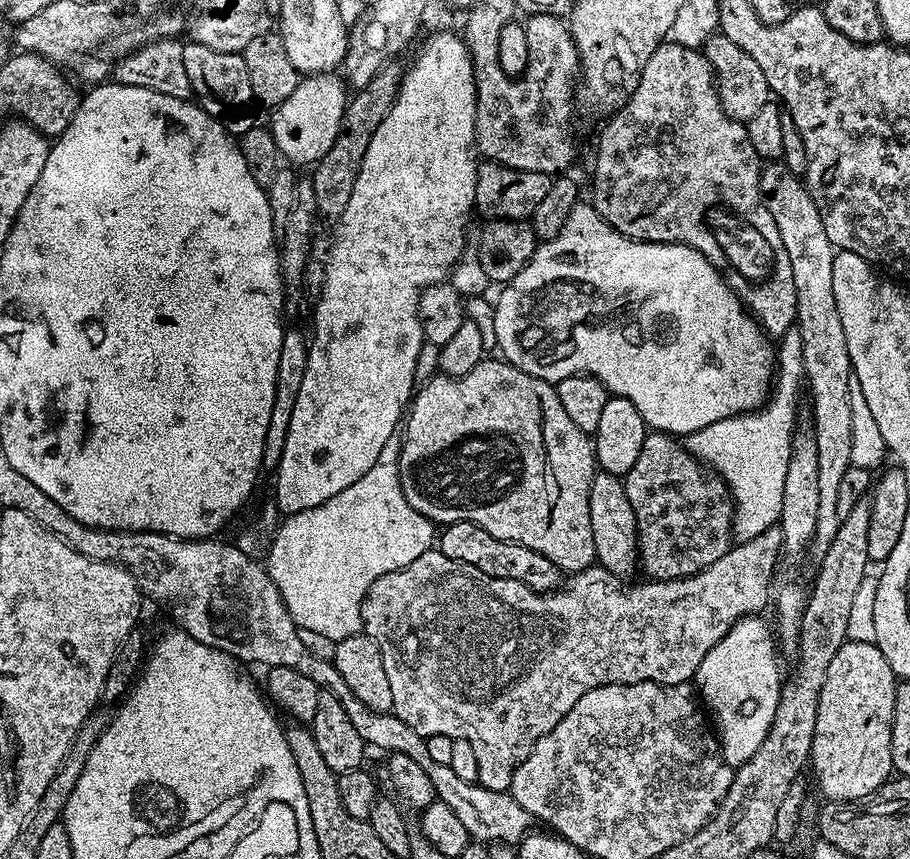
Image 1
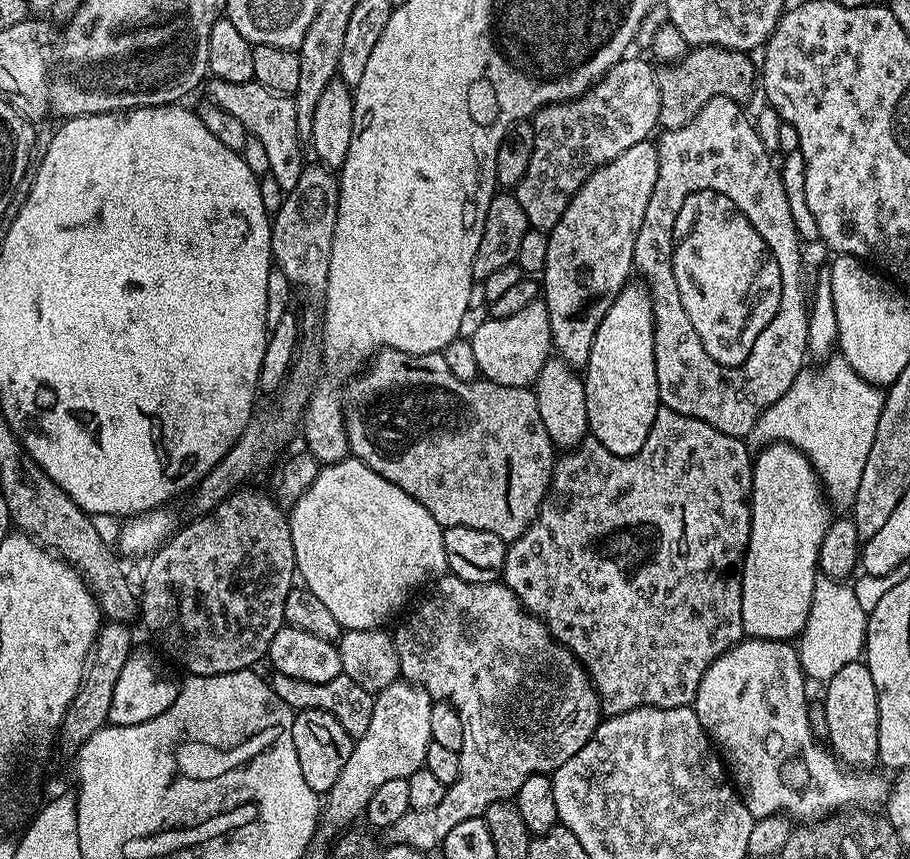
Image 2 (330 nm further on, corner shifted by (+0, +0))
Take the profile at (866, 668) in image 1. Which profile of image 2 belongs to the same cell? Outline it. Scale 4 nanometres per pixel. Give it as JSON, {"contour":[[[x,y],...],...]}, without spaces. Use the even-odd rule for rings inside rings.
{"contour":[[[855,660],[850,662],[850,666],[842,666],[834,678],[826,682],[828,688],[822,693],[825,704],[826,721],[829,726],[827,743],[830,751],[841,764],[853,770],[868,770],[873,767],[880,759],[878,754],[878,694],[874,686],[874,678],[870,678],[870,670],[867,663]]]}

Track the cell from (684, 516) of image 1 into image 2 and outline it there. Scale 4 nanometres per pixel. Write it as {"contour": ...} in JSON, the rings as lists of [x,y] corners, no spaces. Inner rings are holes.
{"contour":[[[662,406],[654,418],[654,426],[650,426],[650,434],[646,434],[646,442],[642,446],[642,450],[638,450],[638,454],[634,454],[633,456],[610,454],[610,450],[606,450],[606,446],[602,446],[602,442],[591,438],[585,438],[578,447],[565,451],[561,455],[564,457],[561,460],[559,457],[555,461],[552,470],[552,481],[548,487],[547,494],[544,496],[542,506],[534,518],[534,522],[517,540],[511,541],[508,544],[508,553],[506,554],[504,575],[502,577],[503,584],[520,600],[521,608],[525,612],[530,613],[530,615],[544,621],[544,625],[551,632],[557,644],[564,645],[579,660],[581,668],[588,673],[588,677],[592,680],[592,685],[596,687],[596,693],[600,695],[600,710],[605,717],[626,714],[635,708],[689,707],[695,701],[698,682],[702,682],[702,674],[706,674],[708,667],[723,652],[730,651],[734,645],[739,644],[741,640],[745,639],[744,627],[742,626],[742,586],[740,585],[740,574],[744,566],[744,551],[748,548],[748,539],[750,538],[750,498],[752,497],[752,462],[754,459],[753,453],[751,451],[748,453],[747,447],[749,448],[749,445],[741,437],[722,434],[722,430],[714,430],[714,426],[710,426],[698,418],[690,418],[686,414],[678,414],[674,410]]]}

